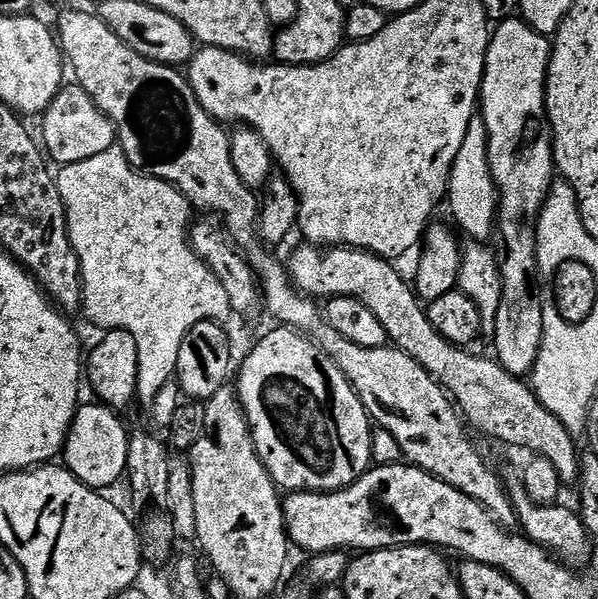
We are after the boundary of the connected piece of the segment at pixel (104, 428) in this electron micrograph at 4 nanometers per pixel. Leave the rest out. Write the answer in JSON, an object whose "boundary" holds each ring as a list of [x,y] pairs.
{"boundary":[[[105,403],[95,404],[79,404],[78,413],[70,425],[70,434],[66,437],[64,465],[91,489],[106,491],[109,485],[114,485],[122,476],[127,476],[131,434],[113,408]]]}

